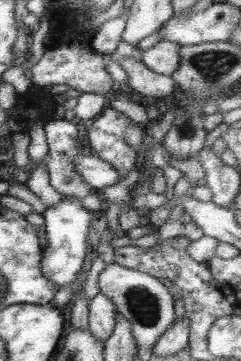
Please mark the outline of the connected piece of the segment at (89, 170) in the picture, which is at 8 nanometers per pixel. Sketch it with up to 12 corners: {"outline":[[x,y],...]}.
{"outline":[[90,151],[74,159],[74,168],[94,189],[124,178]]}

